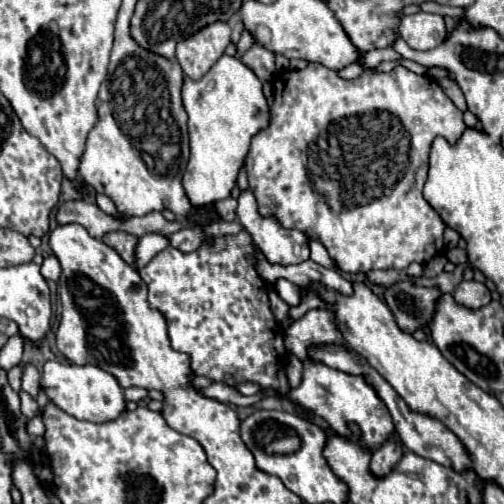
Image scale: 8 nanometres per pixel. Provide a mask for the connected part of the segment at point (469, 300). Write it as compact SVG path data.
M461 281L459 287L455 289L453 297L457 299L457 303L461 303L461 305L465 305L469 309L485 307L491 301L489 289L483 283L477 283L477 281Z

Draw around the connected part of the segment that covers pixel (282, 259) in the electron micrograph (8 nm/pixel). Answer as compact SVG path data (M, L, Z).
M243 191L239 195L237 217L269 263L295 265L309 259L309 237L301 231L283 229L275 219L261 217L251 191Z

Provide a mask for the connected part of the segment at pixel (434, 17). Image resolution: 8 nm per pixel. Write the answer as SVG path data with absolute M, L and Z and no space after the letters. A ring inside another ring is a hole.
M415 13L405 15L399 23L399 33L411 49L429 51L445 41L445 21L437 13Z

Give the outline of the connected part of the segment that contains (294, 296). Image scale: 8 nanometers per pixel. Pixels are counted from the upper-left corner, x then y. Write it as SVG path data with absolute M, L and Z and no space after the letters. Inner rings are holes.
M279 279L275 283L275 289L277 293L281 295L281 299L287 303L287 305L297 305L301 301L301 295L299 295L299 287L295 283L289 283L285 279Z

